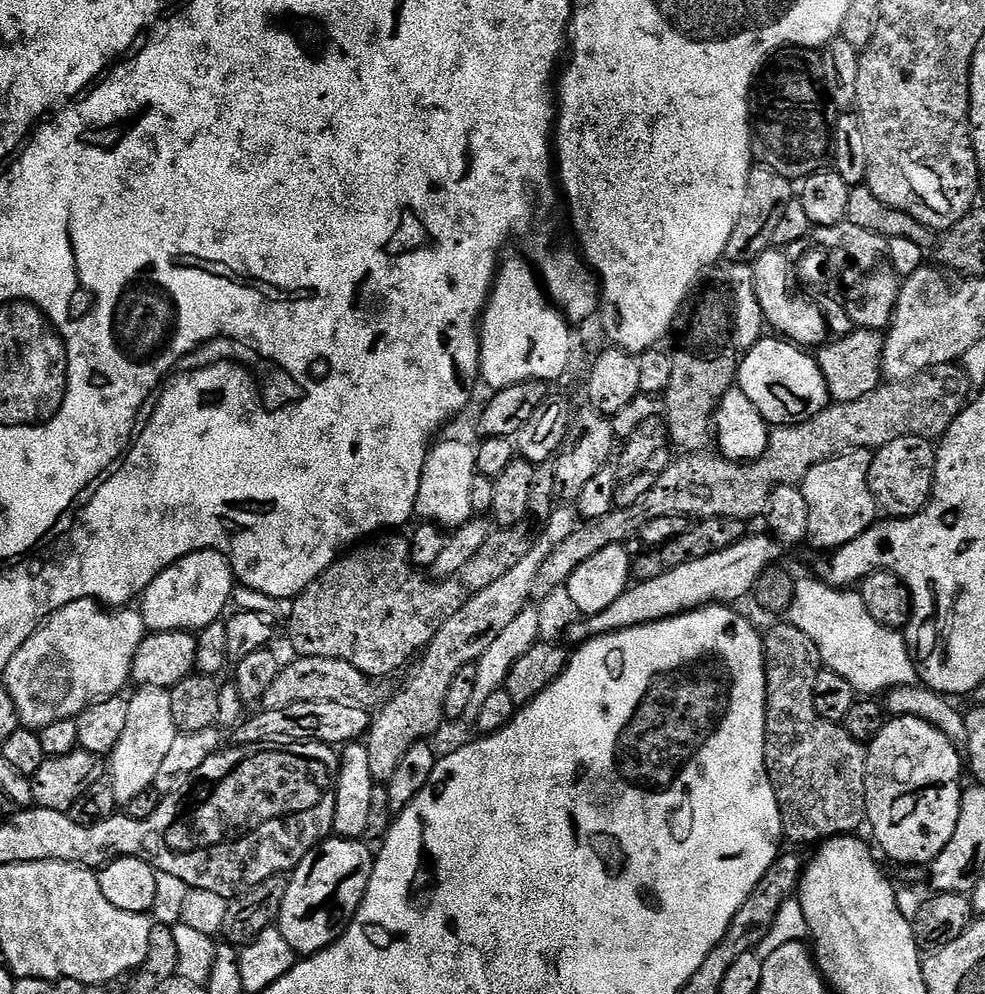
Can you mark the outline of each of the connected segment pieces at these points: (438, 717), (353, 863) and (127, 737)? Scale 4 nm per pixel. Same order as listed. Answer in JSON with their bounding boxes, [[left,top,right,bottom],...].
[[366,507,578,782],[278,839,374,957],[110,688,178,806]]

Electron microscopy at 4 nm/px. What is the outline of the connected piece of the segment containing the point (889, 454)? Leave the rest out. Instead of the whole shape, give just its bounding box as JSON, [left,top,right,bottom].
[868,436,936,518]

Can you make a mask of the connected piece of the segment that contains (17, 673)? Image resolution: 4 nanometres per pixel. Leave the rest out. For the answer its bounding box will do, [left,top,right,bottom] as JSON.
[2,600,145,730]

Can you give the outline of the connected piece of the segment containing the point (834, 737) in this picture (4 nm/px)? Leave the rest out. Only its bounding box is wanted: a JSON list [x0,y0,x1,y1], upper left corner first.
[764,622,868,845]

